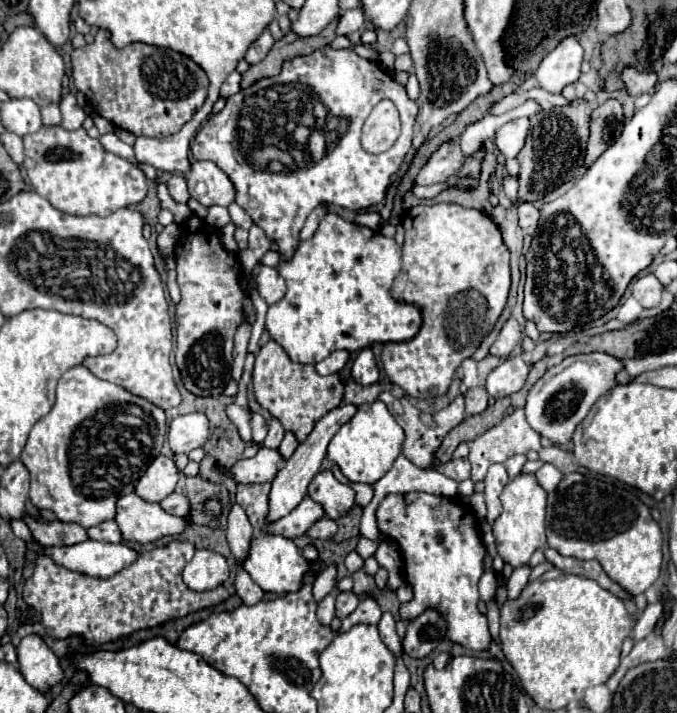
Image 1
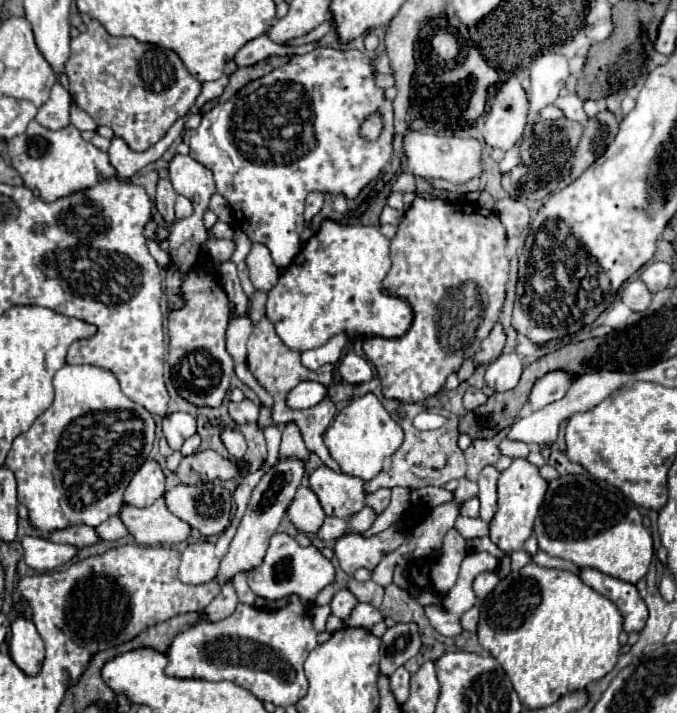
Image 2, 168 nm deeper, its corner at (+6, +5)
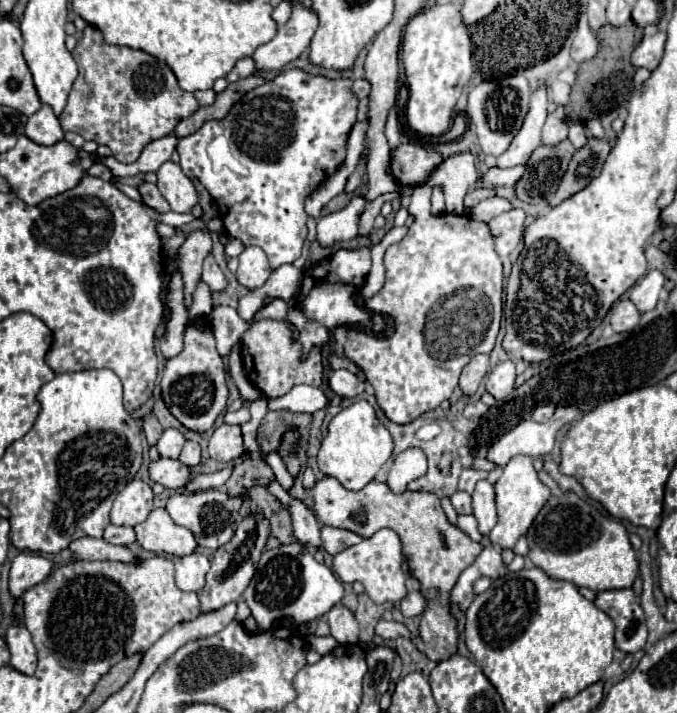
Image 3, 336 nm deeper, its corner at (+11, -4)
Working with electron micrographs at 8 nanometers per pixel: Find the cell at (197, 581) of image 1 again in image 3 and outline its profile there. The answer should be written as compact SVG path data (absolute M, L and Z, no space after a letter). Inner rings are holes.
M198 551L186 557L174 559L176 565L176 587L182 591L200 591L204 587L204 577L210 569L208 557L198 557Z

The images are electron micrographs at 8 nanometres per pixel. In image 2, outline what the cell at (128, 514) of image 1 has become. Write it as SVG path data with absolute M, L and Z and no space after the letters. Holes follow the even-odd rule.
M159 498L149 508L123 506L119 516L123 518L127 530L143 546L179 544L179 542L185 542L191 534L191 526L187 522L179 520L165 506L163 498Z

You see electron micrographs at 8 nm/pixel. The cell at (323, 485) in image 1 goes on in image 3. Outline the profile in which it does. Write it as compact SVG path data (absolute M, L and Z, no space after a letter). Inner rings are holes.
M322 477L312 487L312 495L314 513L322 525L348 529L360 533L362 537L372 537L382 527L390 527L400 535L404 543L404 557L410 563L410 573L422 583L422 595L428 599L428 607L424 609L420 623L420 635L426 645L426 655L432 661L444 661L454 655L458 631L456 623L448 615L448 595L458 575L482 553L482 545L464 535L458 527L450 525L438 497L428 491L406 491L402 495L394 495L386 483L378 481L370 481L360 491L348 491L340 485L338 479Z

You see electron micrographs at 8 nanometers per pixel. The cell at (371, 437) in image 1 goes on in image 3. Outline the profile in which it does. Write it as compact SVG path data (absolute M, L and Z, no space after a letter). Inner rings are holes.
M358 401L342 409L328 425L326 437L318 451L318 467L324 475L336 477L346 489L360 491L368 485L376 473L390 461L394 441L390 431L378 421L374 407L368 401Z

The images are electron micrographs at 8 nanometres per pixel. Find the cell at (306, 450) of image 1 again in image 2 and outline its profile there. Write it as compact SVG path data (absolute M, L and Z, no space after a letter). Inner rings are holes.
M281 458L279 464L275 468L269 468L263 478L259 480L259 484L255 486L251 500L247 504L247 510L237 526L237 532L229 544L229 550L225 554L225 558L221 560L219 572L217 572L217 582L219 586L223 586L225 582L231 582L235 574L239 572L249 572L253 568L257 568L265 556L265 550L269 546L269 538L275 534L281 518L285 516L287 506L291 504L297 486L301 484L301 476L305 470L305 462L297 460L297 458Z

